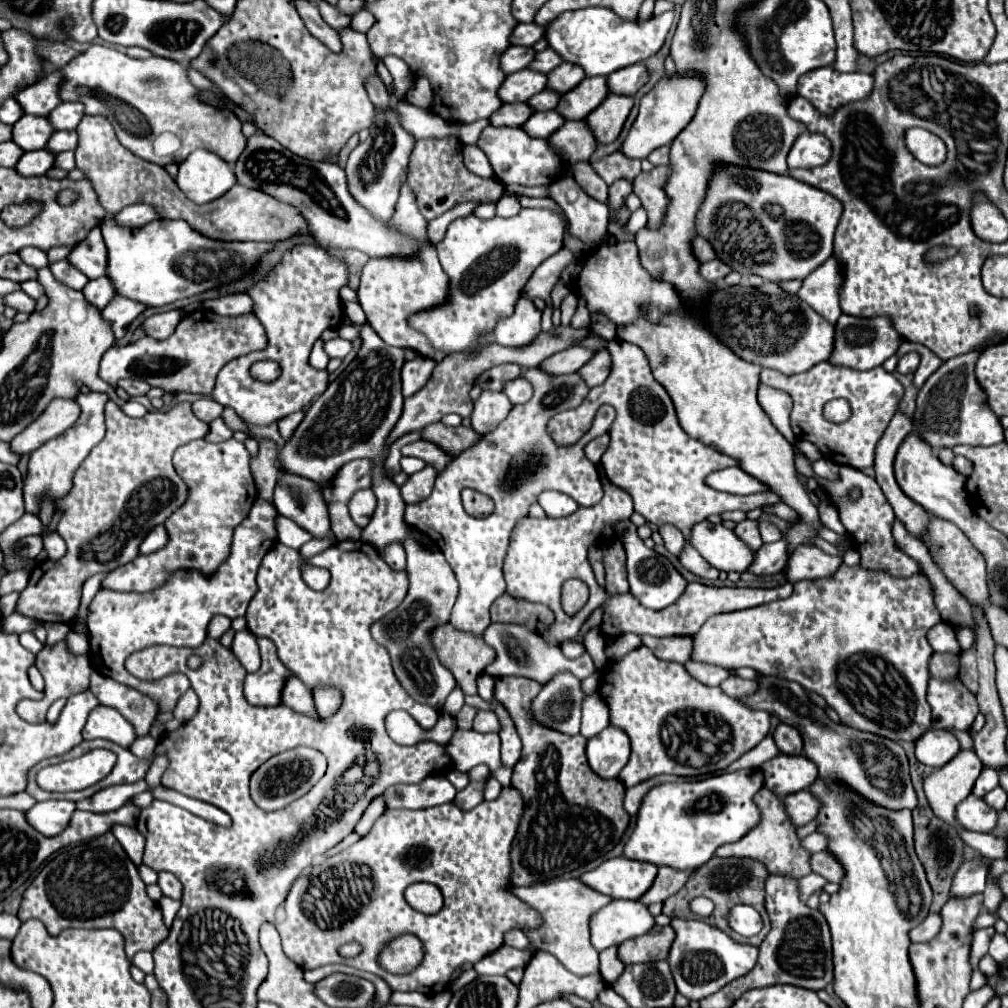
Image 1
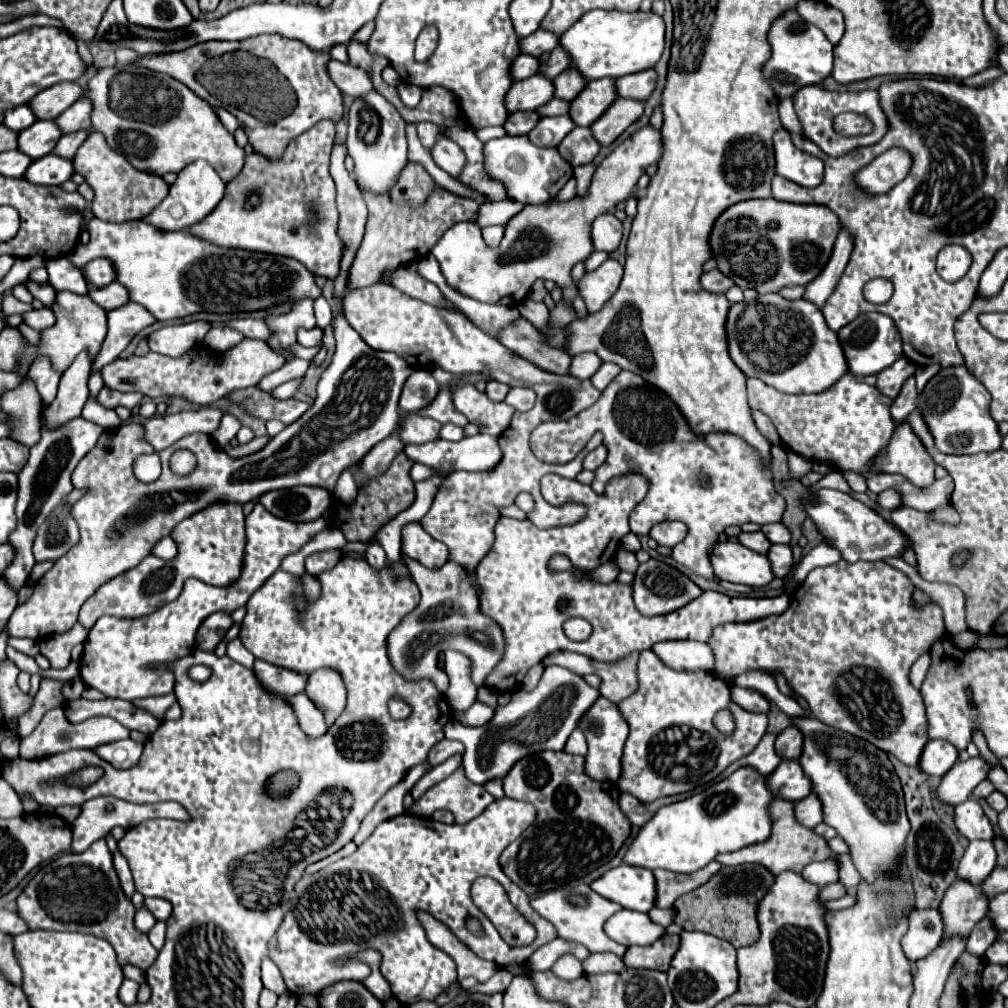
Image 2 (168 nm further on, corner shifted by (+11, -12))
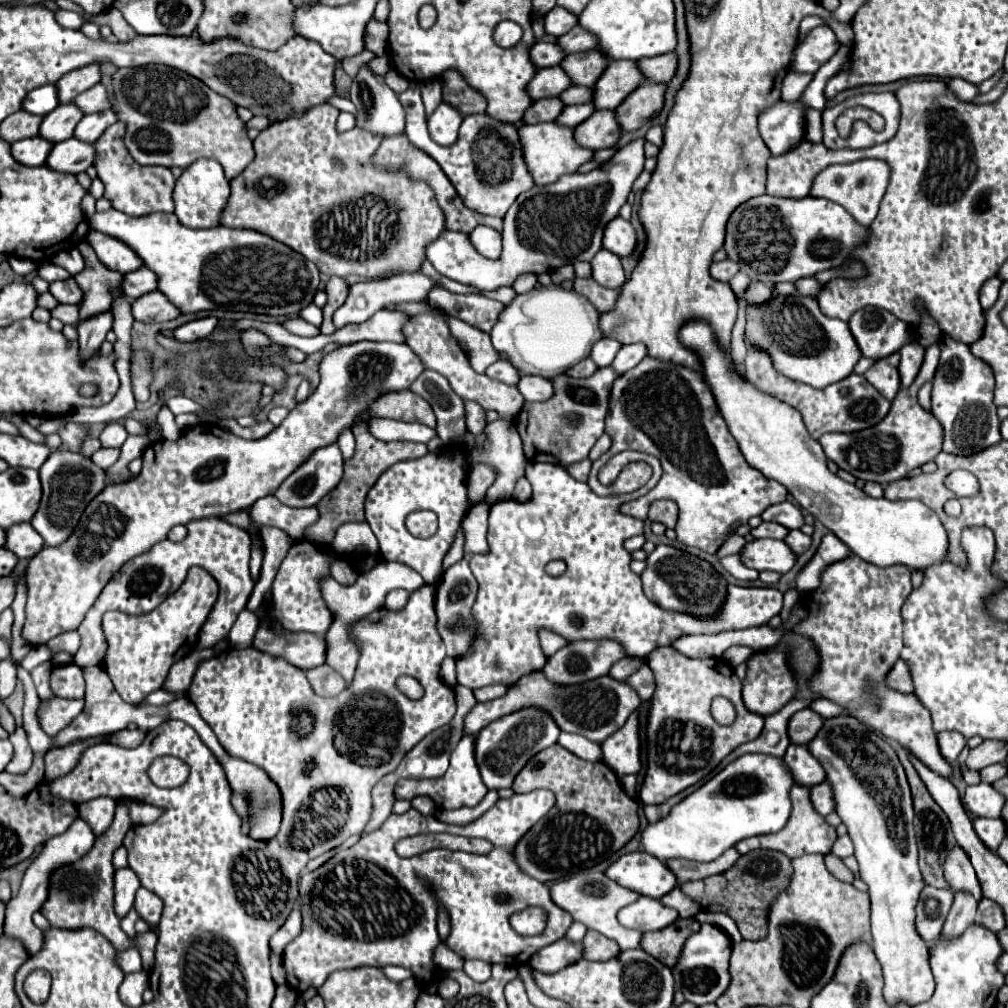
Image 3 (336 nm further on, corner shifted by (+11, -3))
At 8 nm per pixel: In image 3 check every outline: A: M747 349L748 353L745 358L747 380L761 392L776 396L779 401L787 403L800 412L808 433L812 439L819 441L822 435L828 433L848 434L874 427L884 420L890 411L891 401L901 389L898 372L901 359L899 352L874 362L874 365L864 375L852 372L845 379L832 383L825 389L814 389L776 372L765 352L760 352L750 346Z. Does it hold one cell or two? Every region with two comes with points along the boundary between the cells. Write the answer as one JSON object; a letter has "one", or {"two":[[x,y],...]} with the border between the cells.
{"A":{"two":[[863,375],[876,389],[890,401]]}}

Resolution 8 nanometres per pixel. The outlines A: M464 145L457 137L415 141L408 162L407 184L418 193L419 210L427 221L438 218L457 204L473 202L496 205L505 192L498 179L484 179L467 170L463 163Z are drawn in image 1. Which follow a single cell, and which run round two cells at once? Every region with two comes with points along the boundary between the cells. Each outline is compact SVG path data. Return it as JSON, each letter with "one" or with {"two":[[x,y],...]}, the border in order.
{"A":"one"}

